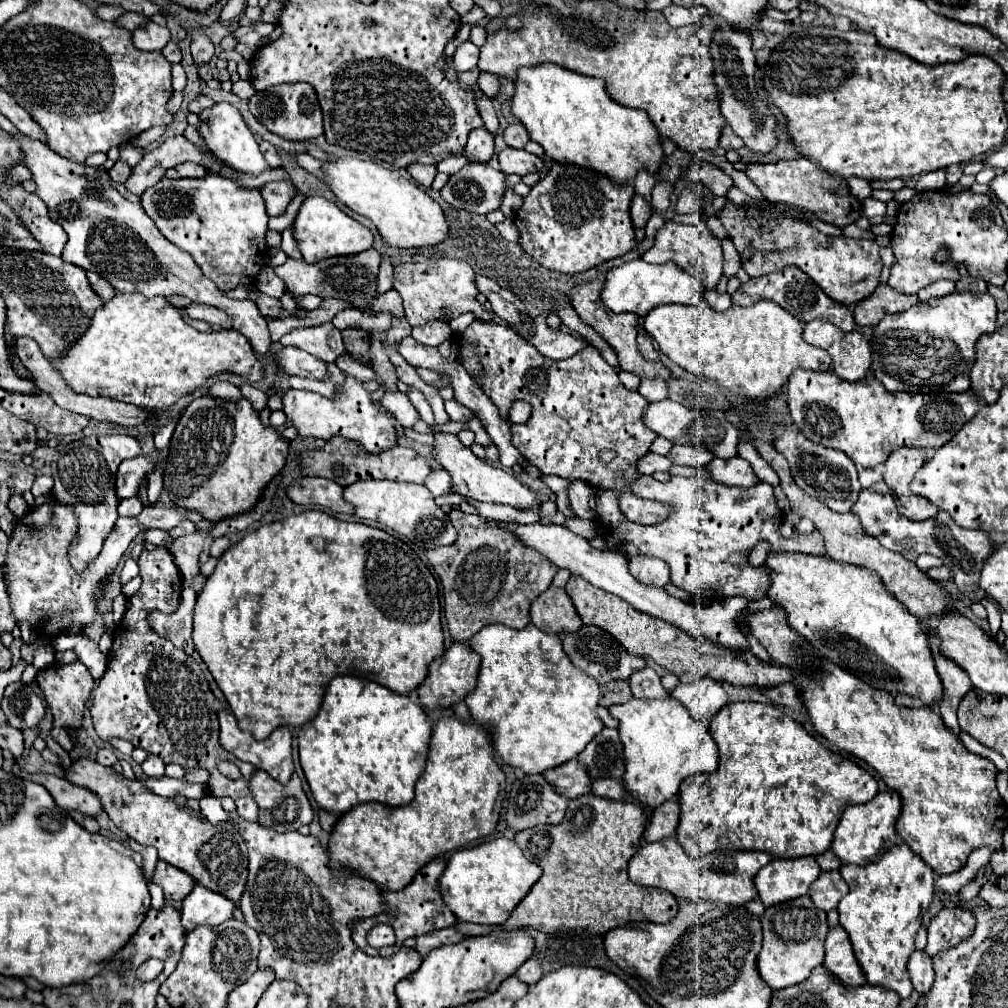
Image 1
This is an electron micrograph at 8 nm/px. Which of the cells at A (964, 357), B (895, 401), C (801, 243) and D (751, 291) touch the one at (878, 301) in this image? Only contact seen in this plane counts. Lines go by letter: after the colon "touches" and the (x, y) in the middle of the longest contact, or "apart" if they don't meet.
A: touches (894, 312)
B: apart
C: touches (866, 296)
D: touches (854, 317)

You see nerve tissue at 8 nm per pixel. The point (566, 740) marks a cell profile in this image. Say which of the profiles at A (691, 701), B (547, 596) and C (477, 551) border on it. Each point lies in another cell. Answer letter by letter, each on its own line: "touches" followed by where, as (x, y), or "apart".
A: apart
B: touches (542, 629)
C: touches (497, 622)

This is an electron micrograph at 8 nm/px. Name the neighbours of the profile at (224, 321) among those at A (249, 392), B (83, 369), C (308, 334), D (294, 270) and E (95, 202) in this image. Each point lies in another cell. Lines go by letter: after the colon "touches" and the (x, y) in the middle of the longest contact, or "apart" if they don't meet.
A: apart
B: touches (223, 329)
C: apart
D: apart
E: touches (217, 308)

